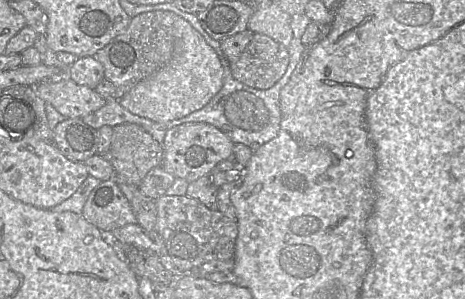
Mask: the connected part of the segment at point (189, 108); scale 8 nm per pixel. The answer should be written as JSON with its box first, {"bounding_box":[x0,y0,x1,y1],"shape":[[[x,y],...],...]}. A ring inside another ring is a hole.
{"bounding_box":[118,16,224,122],"shape":[[[177,16],[173,23],[174,50],[170,60],[155,73],[137,83],[118,100],[129,112],[155,122],[170,122],[200,110],[221,90],[224,69],[215,50],[185,19]]]}

